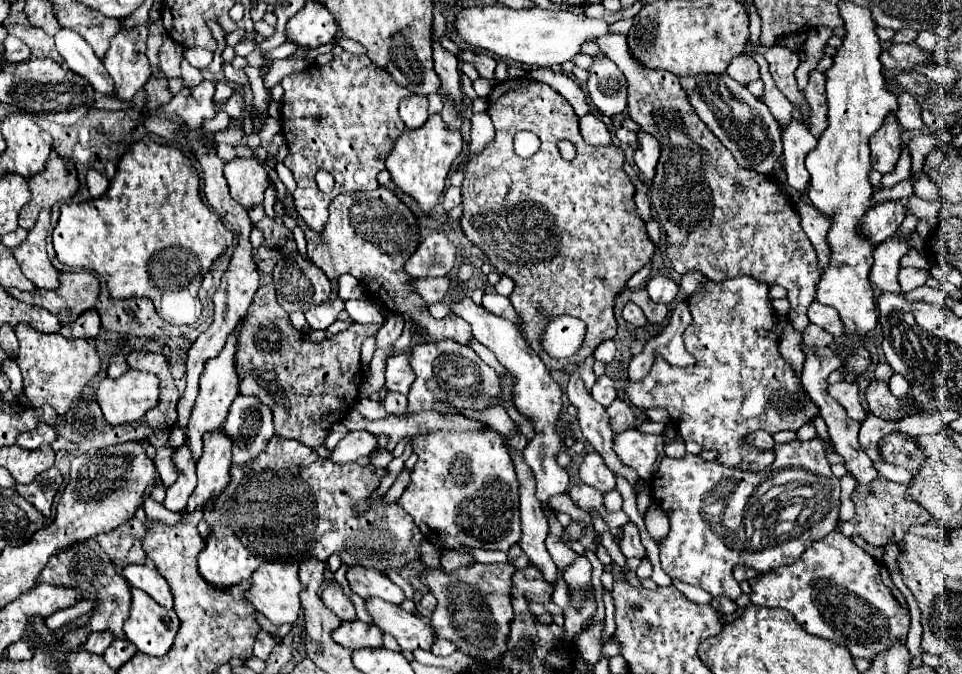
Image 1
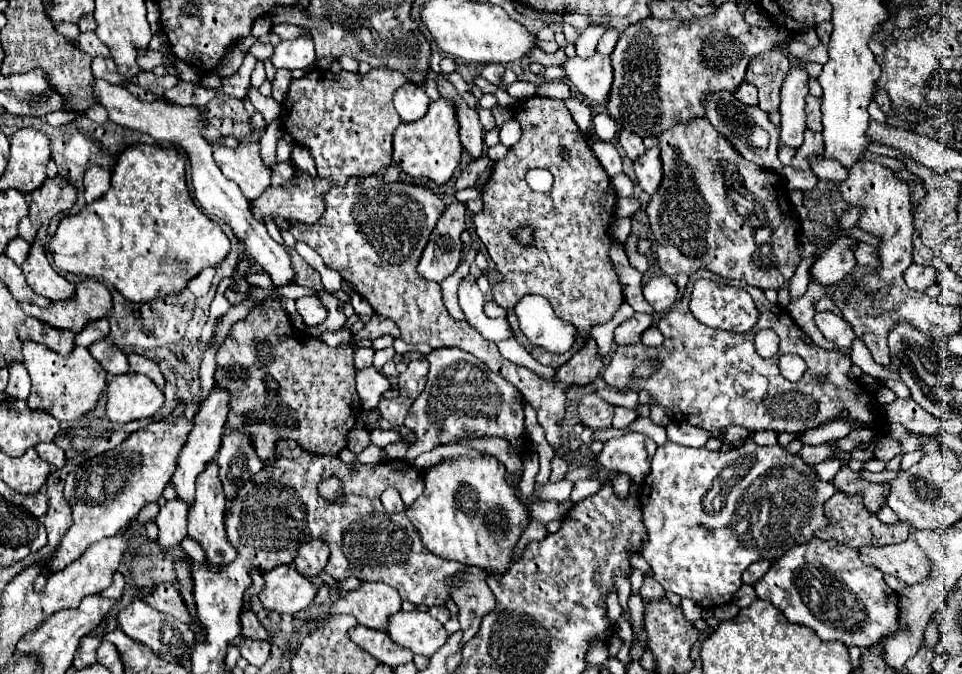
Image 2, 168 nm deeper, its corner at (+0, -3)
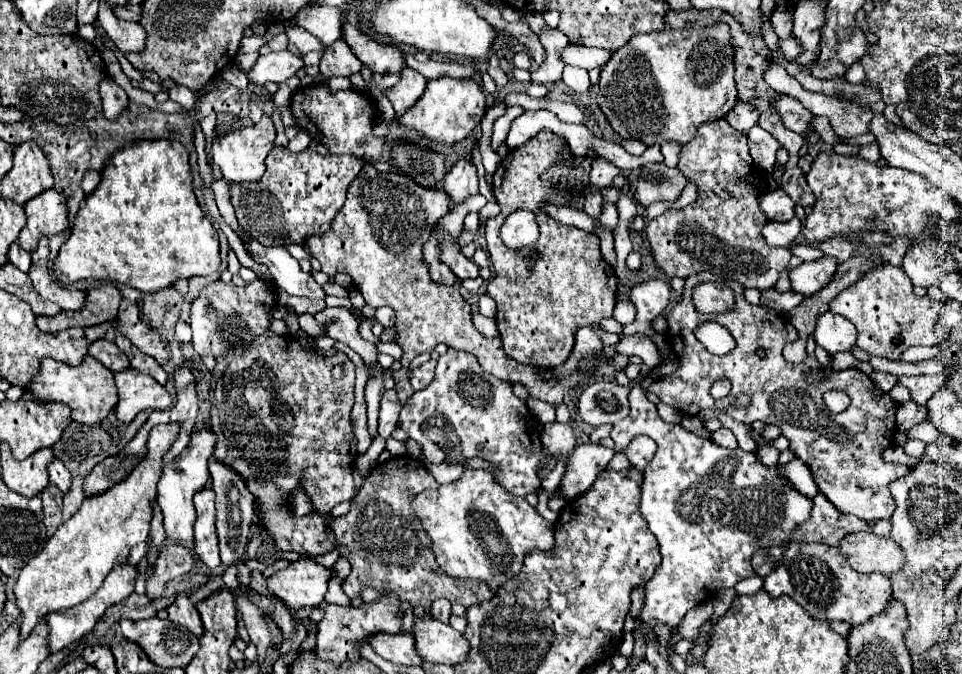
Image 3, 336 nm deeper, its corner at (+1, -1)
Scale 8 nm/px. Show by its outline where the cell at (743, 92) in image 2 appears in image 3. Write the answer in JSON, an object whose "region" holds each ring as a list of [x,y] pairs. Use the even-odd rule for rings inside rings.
{"region":[[[737,102],[735,108],[725,116],[727,122],[731,122],[731,128],[747,134],[751,130],[751,126],[757,124],[757,118],[759,118],[759,112],[755,112],[753,106],[743,106],[743,102]]]}

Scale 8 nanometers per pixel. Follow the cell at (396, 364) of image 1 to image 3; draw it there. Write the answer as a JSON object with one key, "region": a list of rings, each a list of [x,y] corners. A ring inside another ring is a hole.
{"region":[[[429,360],[429,362],[421,364],[419,368],[415,368],[415,370],[411,372],[411,386],[413,386],[415,390],[423,390],[423,388],[433,380],[435,366],[437,366],[437,362],[435,362],[435,360]]]}

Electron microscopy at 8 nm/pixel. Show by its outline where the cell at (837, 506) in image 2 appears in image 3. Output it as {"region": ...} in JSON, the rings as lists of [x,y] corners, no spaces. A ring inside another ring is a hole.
{"region":[[[817,494],[813,498],[811,518],[795,526],[789,542],[821,542],[827,546],[837,546],[843,536],[859,530],[869,530],[869,524],[851,514],[835,510],[835,506],[831,506],[823,494]]]}

